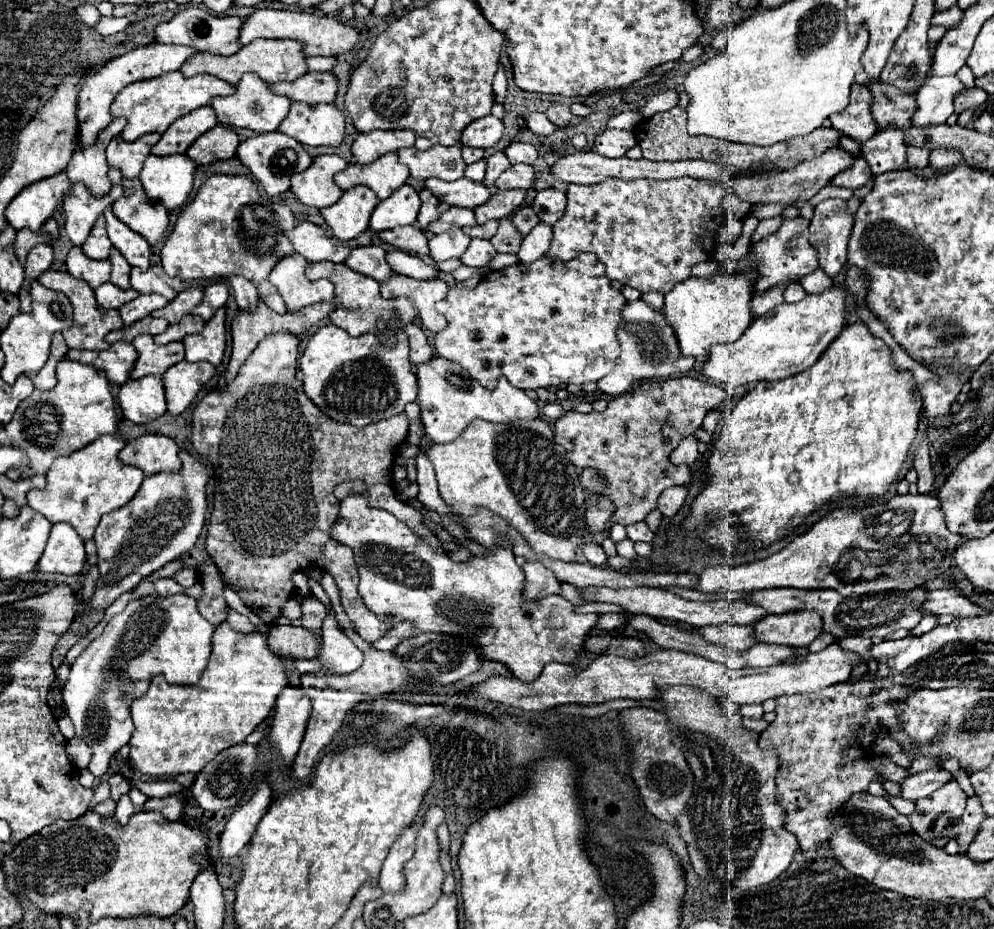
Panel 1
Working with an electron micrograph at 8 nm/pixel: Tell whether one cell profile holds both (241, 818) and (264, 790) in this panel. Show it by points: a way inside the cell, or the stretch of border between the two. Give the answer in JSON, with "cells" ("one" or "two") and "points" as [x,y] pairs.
{"cells":"one","points":[[257,806]]}

